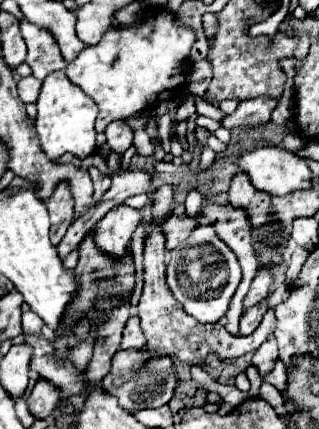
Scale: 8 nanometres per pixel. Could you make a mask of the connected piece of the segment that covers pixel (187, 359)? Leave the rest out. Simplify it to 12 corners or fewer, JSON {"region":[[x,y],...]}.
{"region":[[165,239],[145,241],[139,301],[147,351],[203,365],[237,359],[275,331],[269,309],[255,333],[187,315],[165,283]]}

